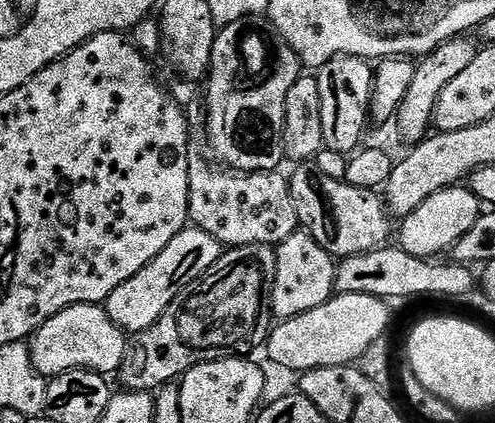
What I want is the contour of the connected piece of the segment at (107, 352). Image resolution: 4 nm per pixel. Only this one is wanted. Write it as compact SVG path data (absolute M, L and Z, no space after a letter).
M95 303L71 305L55 317L51 317L28 340L29 356L35 369L46 377L62 375L68 371L98 371L109 377L120 372L125 344L126 332L111 321L104 306Z

